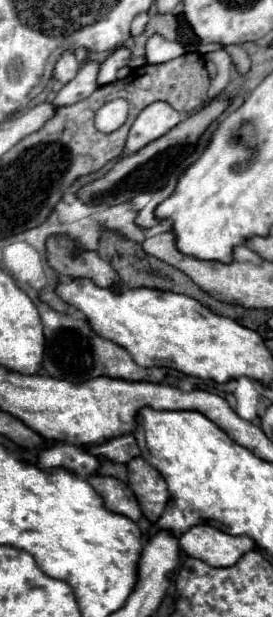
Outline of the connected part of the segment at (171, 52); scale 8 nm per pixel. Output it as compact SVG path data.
M152 35L146 43L146 61L148 63L166 63L186 53L186 47L178 41L170 43L162 35Z

